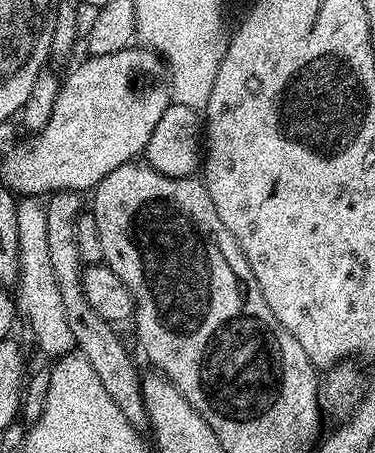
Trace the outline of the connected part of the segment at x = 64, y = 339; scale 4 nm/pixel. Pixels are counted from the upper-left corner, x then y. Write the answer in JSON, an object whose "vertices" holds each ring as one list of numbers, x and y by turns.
{"vertices":[[23,227,19,231,21,244,21,275,16,286,16,308,29,320,29,329,33,332,33,341,50,359,64,357,74,352,75,346,71,327,67,327,67,319,63,315,63,295,59,291,59,283,55,281,55,270,51,267,51,255,47,251,47,231,43,227,29,229]]}

